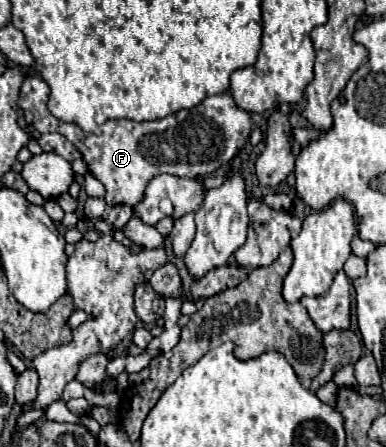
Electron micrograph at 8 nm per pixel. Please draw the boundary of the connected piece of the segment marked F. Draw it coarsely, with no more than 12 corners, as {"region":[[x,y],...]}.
{"region":[[27,76],[19,106],[59,132],[135,206],[159,174],[205,178],[243,148],[251,116],[229,92],[153,122],[83,132],[47,110]]}

